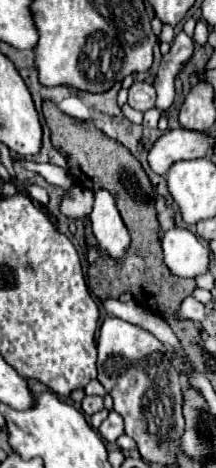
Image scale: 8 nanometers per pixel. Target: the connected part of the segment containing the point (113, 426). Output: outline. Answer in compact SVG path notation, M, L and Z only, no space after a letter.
M109 411L109 417L101 423L99 433L105 441L115 441L119 435L123 435L123 417L115 411Z

